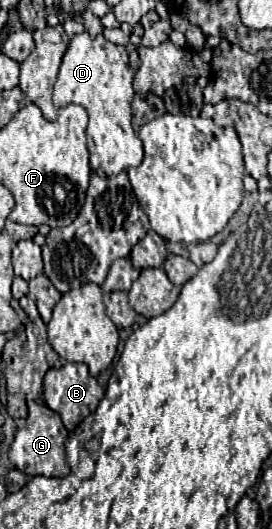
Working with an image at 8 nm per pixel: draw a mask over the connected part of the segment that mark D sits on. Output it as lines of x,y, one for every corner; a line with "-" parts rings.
83,31
79,35
71,37
69,47
67,47
61,67
59,67
57,83
53,87
53,103
57,107
77,103
87,109
87,113
89,113
87,147
89,147
89,155
91,155
91,169
103,177
121,173
123,169
129,169
129,167
137,167
143,161
143,145
131,127
131,107
129,105
133,99
133,87
131,87
133,77
135,77
135,71
129,65
127,49
123,45
115,45
115,43
107,41
101,33
97,37
91,37
87,31

